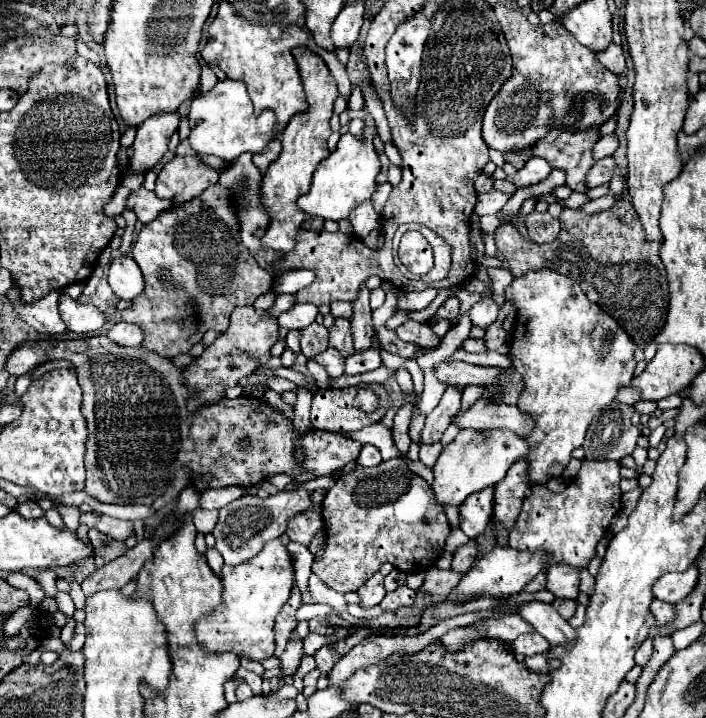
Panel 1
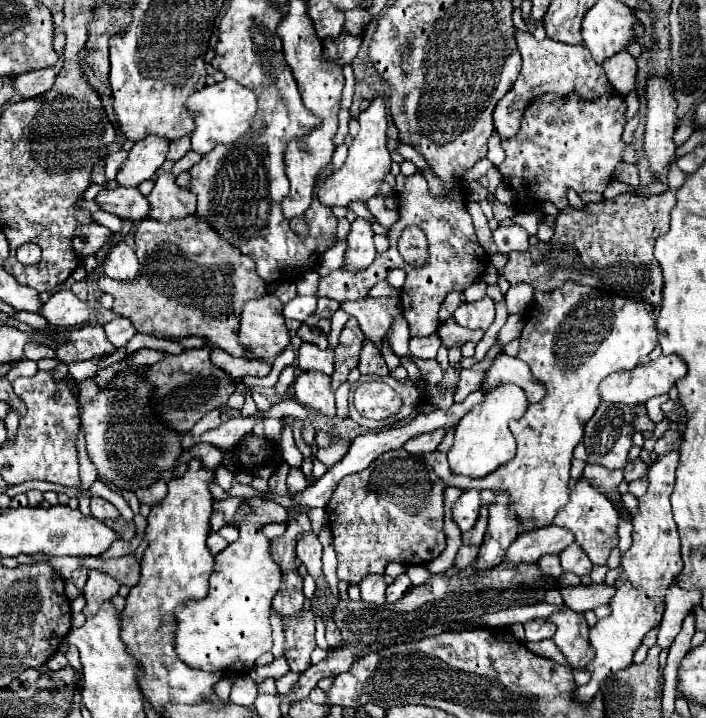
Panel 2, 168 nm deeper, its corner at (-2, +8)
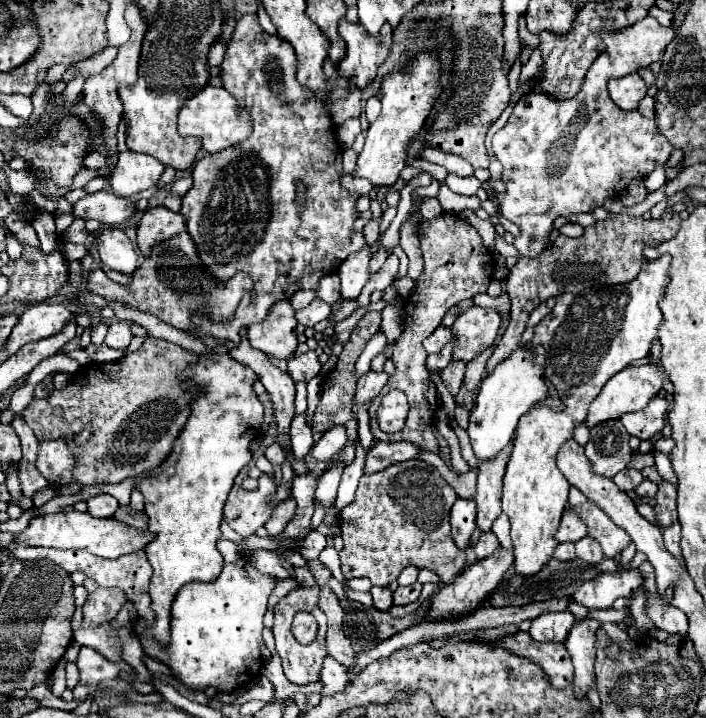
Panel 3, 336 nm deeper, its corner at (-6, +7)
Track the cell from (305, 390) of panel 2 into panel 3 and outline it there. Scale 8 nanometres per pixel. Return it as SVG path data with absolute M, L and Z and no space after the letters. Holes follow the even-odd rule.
M334 462L330 464L330 468L318 478L318 486L316 486L316 500L320 500L324 506L332 506L336 500L336 490L340 484L340 476L342 470L346 468L344 462Z

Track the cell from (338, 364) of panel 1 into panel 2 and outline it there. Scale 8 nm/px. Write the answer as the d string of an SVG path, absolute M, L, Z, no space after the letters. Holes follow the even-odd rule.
M302 343L302 347L298 349L298 359L296 359L296 367L300 371L320 371L330 375L330 371L334 371L334 351L332 349L318 349L316 345L310 343Z

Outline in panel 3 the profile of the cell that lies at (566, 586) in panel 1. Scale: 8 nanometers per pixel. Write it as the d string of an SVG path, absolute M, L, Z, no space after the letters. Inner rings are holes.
M586 536L584 540L576 542L576 558L586 564L600 564L604 554L602 554L600 544L596 540L592 540L590 536Z

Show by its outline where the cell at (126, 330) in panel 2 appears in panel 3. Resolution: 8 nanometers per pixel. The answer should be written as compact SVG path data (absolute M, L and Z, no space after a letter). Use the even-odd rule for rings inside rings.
M112 322L108 328L108 336L106 336L104 344L108 344L110 348L116 348L116 350L124 350L134 336L130 326L132 326L130 322Z

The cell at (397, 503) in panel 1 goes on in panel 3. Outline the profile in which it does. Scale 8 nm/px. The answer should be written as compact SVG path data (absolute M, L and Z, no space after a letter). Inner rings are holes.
M418 458L392 464L374 474L364 474L354 502L344 506L338 514L340 536L344 540L344 548L340 550L344 576L348 580L368 578L374 586L388 586L406 566L412 564L416 568L436 572L444 584L450 584L466 564L466 554L454 546L454 538L450 536L450 510L456 498L456 492L440 476L440 472Z

